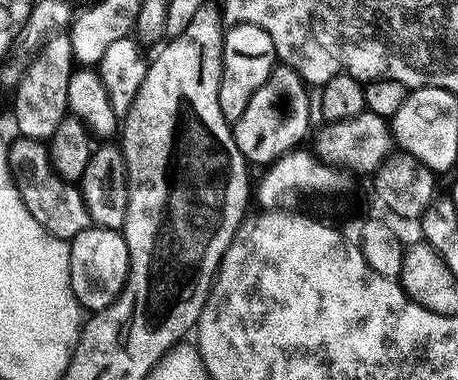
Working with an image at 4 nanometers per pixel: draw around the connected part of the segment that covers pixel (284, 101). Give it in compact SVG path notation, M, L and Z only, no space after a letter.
M293 68L272 69L270 78L250 98L250 106L246 106L242 118L234 121L232 136L249 165L267 166L299 145L296 143L308 132L308 92L309 85Z

